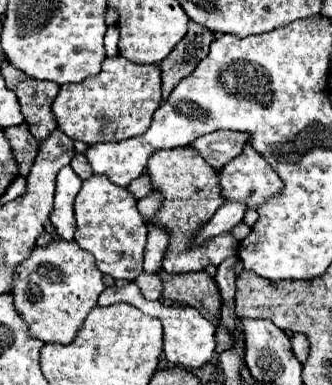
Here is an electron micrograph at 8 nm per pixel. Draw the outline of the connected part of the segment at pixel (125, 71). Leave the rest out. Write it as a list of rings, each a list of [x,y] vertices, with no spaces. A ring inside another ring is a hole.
[[[118,55],[104,59],[102,71],[96,77],[62,85],[52,111],[56,115],[58,127],[70,139],[94,145],[142,135],[150,127],[152,113],[160,105],[160,99],[160,67],[136,65]]]

